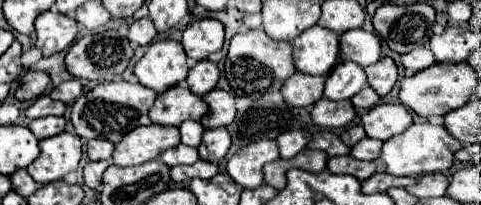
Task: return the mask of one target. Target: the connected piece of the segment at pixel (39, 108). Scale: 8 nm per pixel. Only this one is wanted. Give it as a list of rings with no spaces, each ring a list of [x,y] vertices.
[[[41,95],[39,99],[35,99],[29,109],[25,111],[27,119],[39,119],[39,117],[47,117],[47,115],[57,115],[61,117],[65,113],[65,103],[61,101],[53,101],[49,95]]]

